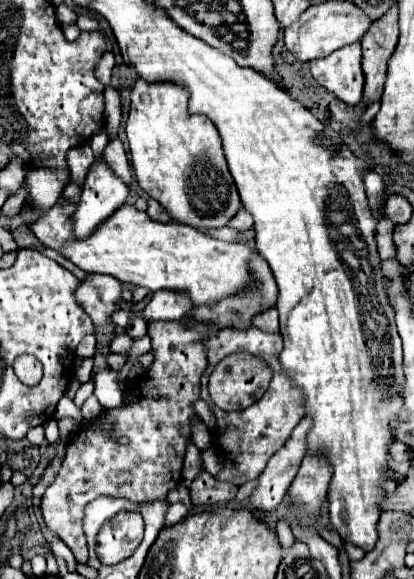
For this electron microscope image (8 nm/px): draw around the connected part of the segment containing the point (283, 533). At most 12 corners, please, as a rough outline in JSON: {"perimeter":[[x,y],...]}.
{"perimeter":[[277,523],[276,534],[283,549],[295,542],[290,526]]}

